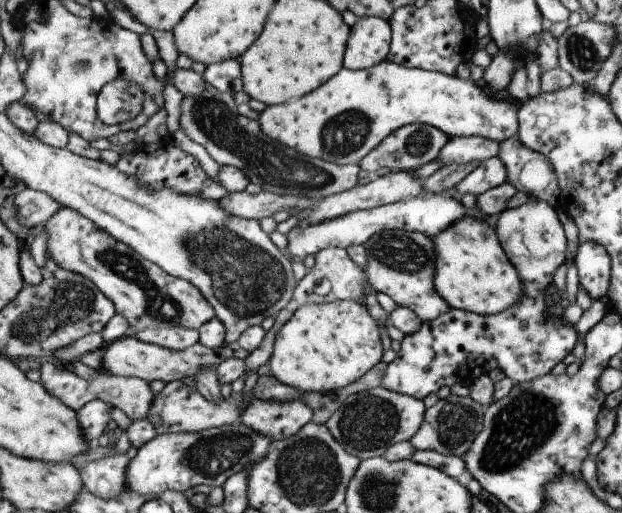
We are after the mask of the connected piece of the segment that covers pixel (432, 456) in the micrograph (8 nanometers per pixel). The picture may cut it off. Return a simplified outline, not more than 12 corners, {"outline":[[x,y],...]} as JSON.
{"outline":[[416,449],[410,459],[443,470],[464,486],[473,478],[461,456]]}

